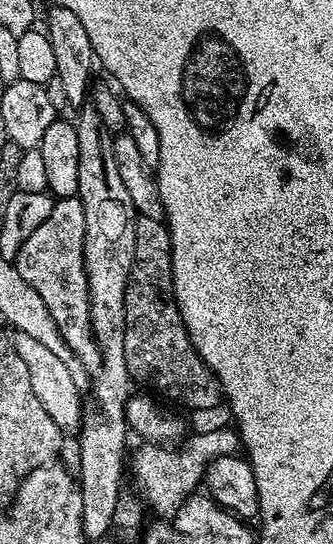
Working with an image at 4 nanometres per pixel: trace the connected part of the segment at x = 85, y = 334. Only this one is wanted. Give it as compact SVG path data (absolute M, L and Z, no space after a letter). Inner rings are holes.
M78 198L55 202L48 221L32 232L18 250L16 266L20 277L36 289L40 301L48 309L64 345L80 360L87 372L93 373L102 364L102 350L90 328L90 286L84 265L84 205Z

